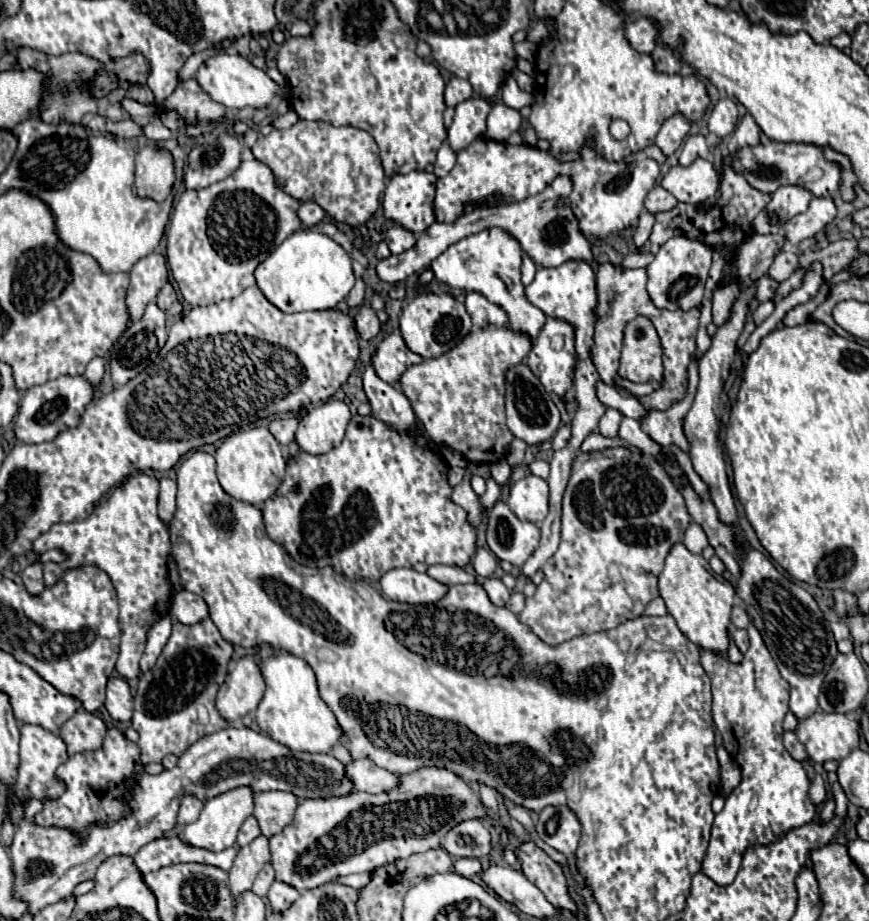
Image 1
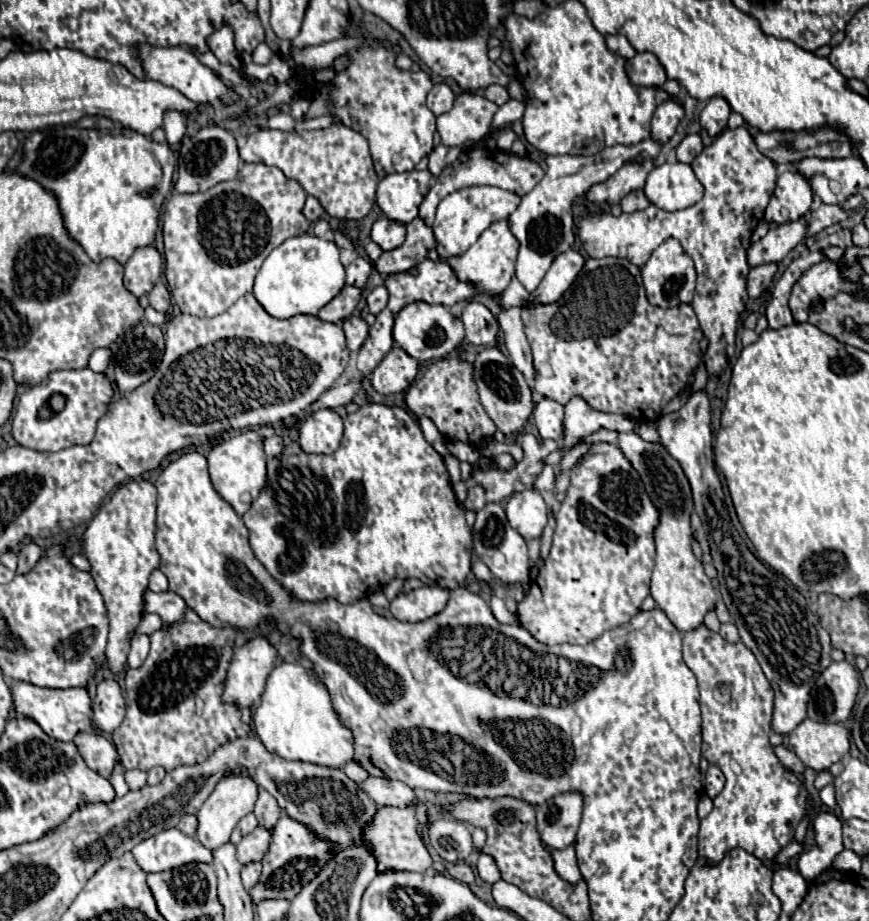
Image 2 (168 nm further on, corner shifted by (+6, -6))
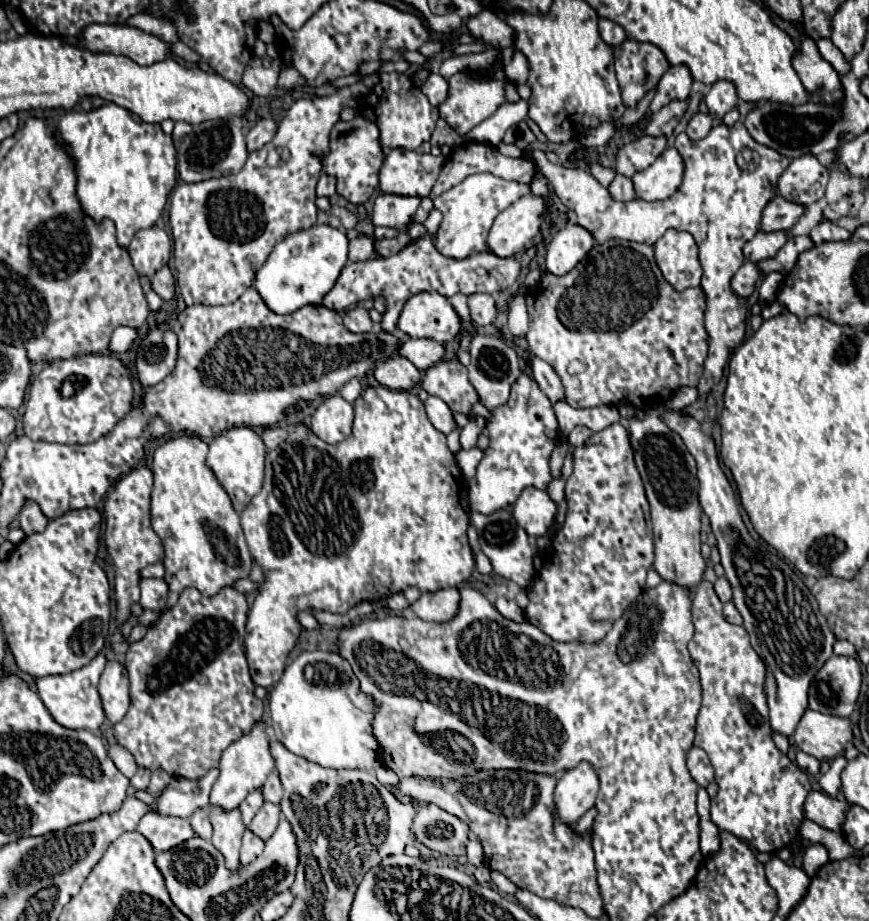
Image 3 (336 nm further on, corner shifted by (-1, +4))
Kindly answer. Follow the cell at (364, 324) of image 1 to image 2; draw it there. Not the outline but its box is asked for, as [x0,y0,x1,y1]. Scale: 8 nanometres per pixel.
[343,316,369,350]

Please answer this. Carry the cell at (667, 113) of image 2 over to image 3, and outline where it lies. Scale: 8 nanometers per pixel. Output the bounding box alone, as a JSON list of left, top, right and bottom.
[650,66,692,112]

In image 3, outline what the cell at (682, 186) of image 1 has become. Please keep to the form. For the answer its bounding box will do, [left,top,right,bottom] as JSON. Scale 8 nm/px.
[632,148,684,200]

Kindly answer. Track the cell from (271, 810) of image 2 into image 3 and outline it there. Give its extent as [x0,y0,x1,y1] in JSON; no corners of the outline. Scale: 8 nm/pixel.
[262,770,282,804]

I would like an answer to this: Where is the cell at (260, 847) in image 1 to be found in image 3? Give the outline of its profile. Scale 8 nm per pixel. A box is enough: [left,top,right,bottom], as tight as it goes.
[248,802,280,840]

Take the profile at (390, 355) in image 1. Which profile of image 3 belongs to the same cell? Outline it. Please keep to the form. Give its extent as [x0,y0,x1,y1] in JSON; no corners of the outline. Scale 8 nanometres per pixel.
[374,356,422,390]

